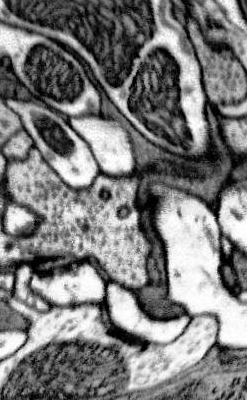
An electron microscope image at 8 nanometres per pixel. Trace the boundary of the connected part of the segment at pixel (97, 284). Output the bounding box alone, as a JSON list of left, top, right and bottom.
[30,262,106,306]

